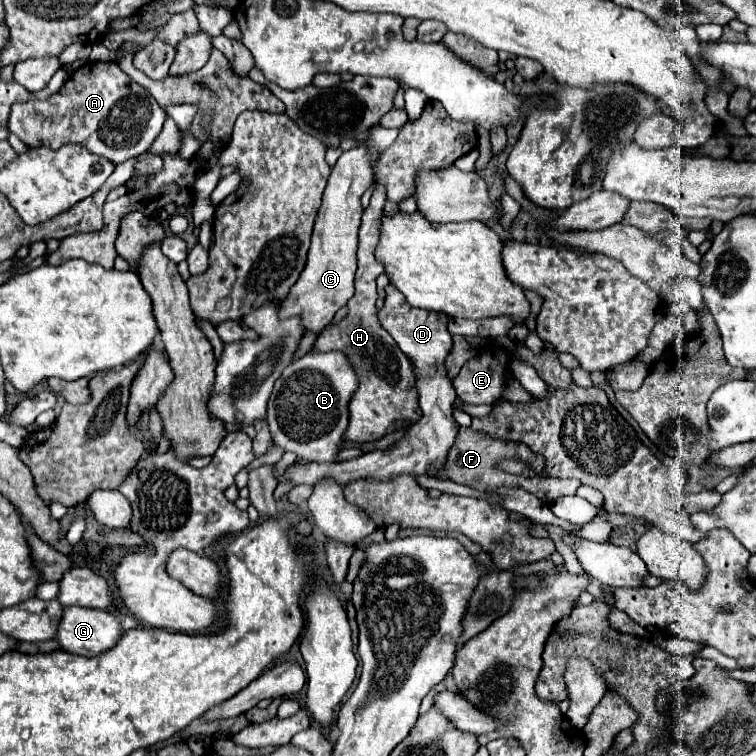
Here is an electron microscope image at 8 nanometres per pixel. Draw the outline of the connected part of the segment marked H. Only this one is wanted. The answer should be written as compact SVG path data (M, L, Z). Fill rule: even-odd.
M376 182L370 198L370 206L364 210L360 226L360 246L358 246L358 270L356 270L356 294L348 302L348 316L336 324L322 330L316 340L314 350L340 350L344 352L356 374L360 378L360 388L350 400L350 426L344 434L350 442L376 442L382 436L404 428L406 422L416 422L420 414L418 392L416 392L416 374L412 362L396 346L392 336L380 326L376 316L376 278L384 272L384 266L376 262L374 250L380 238L380 214L386 202L386 186Z

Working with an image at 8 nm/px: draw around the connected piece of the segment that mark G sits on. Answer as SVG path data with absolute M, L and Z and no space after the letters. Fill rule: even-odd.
M68 606L58 624L56 640L66 652L80 656L98 656L122 638L120 620L106 610Z

